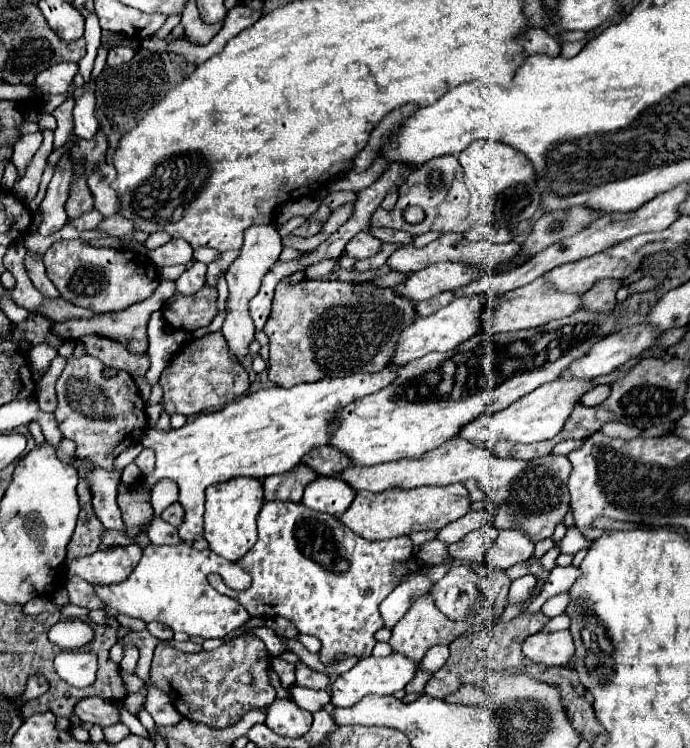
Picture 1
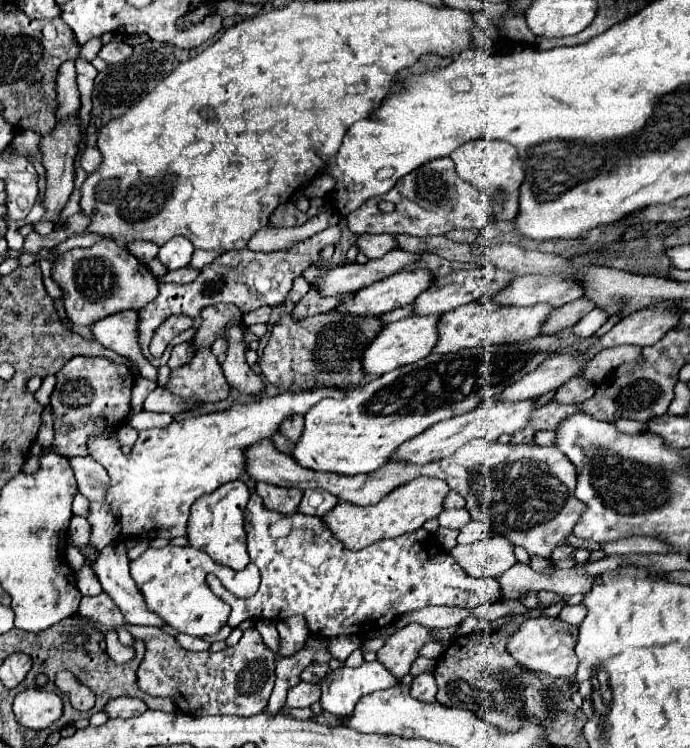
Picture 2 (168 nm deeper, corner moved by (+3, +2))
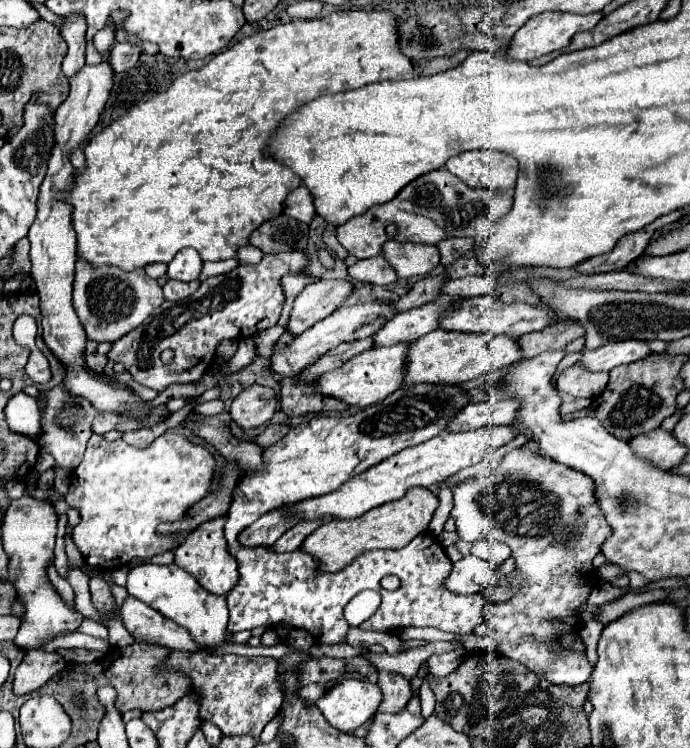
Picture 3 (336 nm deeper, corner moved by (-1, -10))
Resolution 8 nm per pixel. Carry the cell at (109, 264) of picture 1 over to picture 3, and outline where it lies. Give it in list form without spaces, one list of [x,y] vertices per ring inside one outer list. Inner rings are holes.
[[[82,258],[76,260],[74,310],[86,330],[86,336],[94,342],[116,342],[126,332],[138,328],[156,308],[162,306],[162,302],[162,288],[156,280],[146,276],[144,268],[126,272],[116,266],[96,268]]]

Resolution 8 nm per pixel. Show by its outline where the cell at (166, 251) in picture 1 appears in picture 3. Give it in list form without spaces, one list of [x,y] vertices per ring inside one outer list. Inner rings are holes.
[[[182,248],[172,262],[168,264],[168,278],[176,278],[176,280],[196,280],[200,276],[200,268],[202,268],[202,258],[196,250],[192,248]]]

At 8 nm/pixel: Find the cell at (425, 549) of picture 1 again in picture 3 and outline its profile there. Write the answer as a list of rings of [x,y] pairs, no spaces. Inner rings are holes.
[[[464,556],[462,560],[454,562],[454,568],[448,576],[448,590],[456,594],[476,594],[484,588],[498,586],[502,574],[498,566],[488,564],[478,556]]]

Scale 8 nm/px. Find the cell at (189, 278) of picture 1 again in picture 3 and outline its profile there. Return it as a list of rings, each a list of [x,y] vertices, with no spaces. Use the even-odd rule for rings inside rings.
[[[168,280],[164,284],[164,298],[166,300],[182,300],[196,292],[200,286],[200,280],[190,280],[190,282],[180,282],[180,280]]]

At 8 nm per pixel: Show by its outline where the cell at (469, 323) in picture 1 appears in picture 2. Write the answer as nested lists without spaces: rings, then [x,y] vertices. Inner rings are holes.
[[[410,316],[410,318],[384,326],[376,334],[376,338],[364,348],[364,352],[360,356],[364,376],[382,376],[386,372],[392,372],[394,368],[400,368],[404,364],[412,364],[416,360],[426,358],[438,340],[438,332],[436,332],[438,318],[440,316]]]

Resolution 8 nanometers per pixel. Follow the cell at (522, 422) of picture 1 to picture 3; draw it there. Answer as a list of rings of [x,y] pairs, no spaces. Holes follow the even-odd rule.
[[[484,426],[468,432],[444,432],[444,436],[436,436],[424,444],[418,444],[416,448],[406,448],[404,452],[398,452],[396,456],[392,456],[392,460],[384,460],[384,464],[376,464],[376,468],[368,468],[368,472],[362,472],[360,476],[356,476],[356,480],[350,480],[348,484],[344,484],[344,488],[338,488],[336,492],[298,502],[294,506],[294,512],[300,514],[302,520],[316,520],[316,518],[322,518],[324,514],[332,514],[338,520],[358,518],[380,504],[402,498],[406,490],[414,486],[428,488],[462,468],[480,464],[486,450],[488,452],[498,450],[500,446],[512,440],[514,440],[512,426]]]

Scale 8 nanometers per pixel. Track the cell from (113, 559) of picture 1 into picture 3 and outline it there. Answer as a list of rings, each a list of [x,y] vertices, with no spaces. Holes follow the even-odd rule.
[[[128,596],[120,606],[120,618],[124,628],[132,634],[132,638],[148,644],[158,644],[174,650],[190,650],[196,652],[202,646],[196,644],[186,628],[180,628],[172,620],[160,616],[154,608],[140,602],[134,596]]]

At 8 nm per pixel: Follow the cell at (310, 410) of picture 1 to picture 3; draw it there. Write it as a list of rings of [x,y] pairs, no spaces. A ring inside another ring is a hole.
[[[166,432],[158,436],[148,448],[132,448],[124,440],[108,442],[102,434],[92,434],[82,464],[70,474],[70,488],[66,502],[80,510],[82,522],[74,528],[72,540],[82,552],[86,564],[100,570],[114,570],[124,566],[130,558],[152,558],[166,550],[174,550],[178,540],[170,534],[158,534],[158,526],[166,522],[180,522],[188,516],[188,508],[210,494],[214,480],[214,456],[202,444],[194,444],[182,434]]]

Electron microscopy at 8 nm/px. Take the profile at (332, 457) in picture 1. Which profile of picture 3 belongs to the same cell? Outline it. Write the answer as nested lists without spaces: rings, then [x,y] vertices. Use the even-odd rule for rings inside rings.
[[[268,424],[260,434],[256,434],[252,440],[262,446],[262,448],[268,448],[272,444],[276,444],[278,440],[282,440],[286,436],[286,432],[290,432],[292,426],[288,424]]]

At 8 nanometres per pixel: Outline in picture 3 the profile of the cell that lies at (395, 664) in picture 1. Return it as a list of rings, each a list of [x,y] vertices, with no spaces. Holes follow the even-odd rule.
[[[344,680],[330,688],[316,702],[318,710],[340,732],[352,732],[366,724],[382,702],[382,690],[378,684],[362,680]]]

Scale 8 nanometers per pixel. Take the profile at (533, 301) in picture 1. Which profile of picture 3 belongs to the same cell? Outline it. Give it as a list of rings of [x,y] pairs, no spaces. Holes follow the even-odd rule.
[[[438,328],[410,344],[404,384],[418,384],[418,382],[462,384],[468,380],[476,380],[484,374],[490,374],[494,370],[508,368],[520,360],[522,360],[522,348],[518,344],[518,336],[468,334]]]

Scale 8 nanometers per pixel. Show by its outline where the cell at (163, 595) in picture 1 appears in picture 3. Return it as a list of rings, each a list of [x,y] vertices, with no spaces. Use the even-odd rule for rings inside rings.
[[[142,564],[142,566],[136,566],[128,574],[126,590],[134,598],[138,598],[138,600],[146,602],[148,606],[152,606],[154,610],[158,610],[162,616],[166,616],[166,618],[174,620],[176,624],[180,624],[182,628],[186,628],[190,632],[192,640],[196,640],[198,644],[204,644],[204,646],[224,644],[226,626],[228,626],[226,596],[216,596],[216,594],[208,592],[184,568],[180,568],[176,564],[168,564],[168,566]]]

